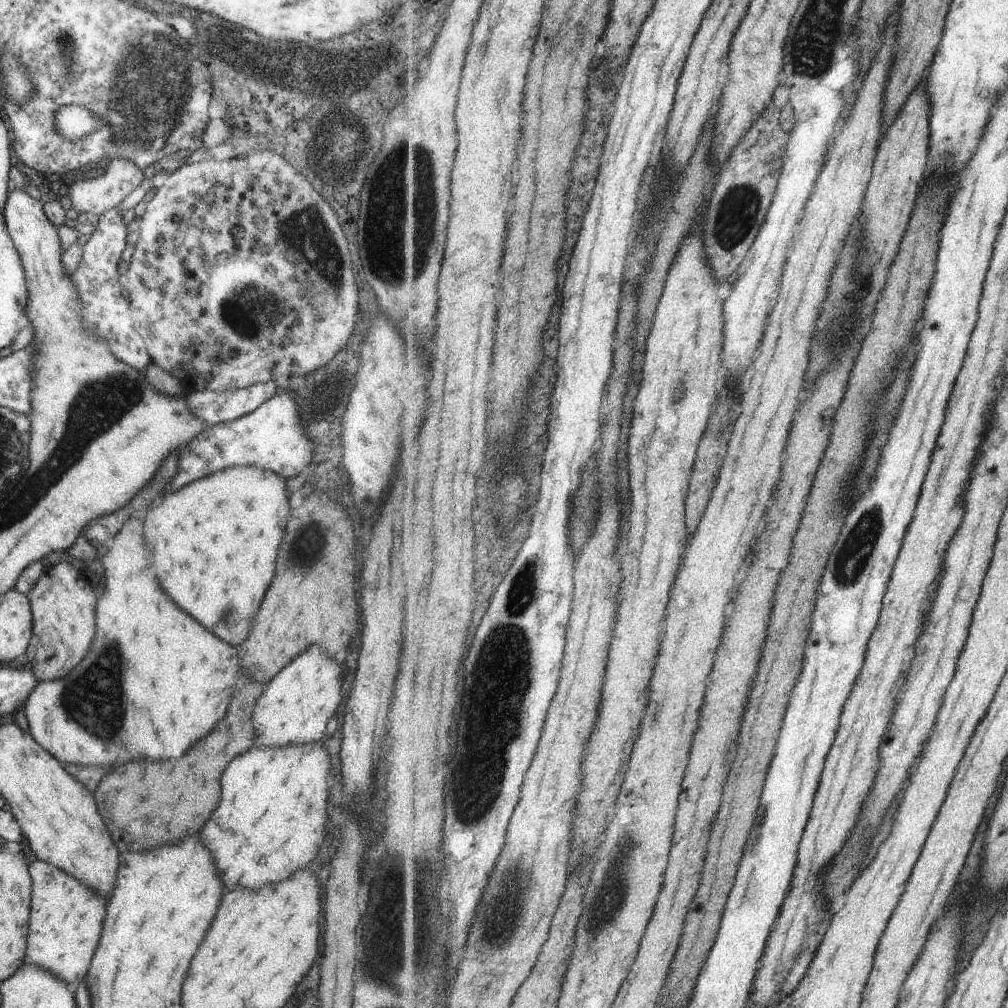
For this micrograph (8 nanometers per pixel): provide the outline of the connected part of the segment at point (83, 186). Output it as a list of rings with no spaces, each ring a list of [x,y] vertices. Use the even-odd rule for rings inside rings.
[[[123,157],[105,162],[103,174],[86,179],[74,179],[68,189],[71,208],[75,212],[90,212],[99,216],[118,204],[144,179],[144,171],[132,160]]]

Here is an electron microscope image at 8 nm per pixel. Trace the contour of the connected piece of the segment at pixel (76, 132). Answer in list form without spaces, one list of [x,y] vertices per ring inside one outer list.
[[[71,103],[55,110],[53,124],[57,134],[68,141],[76,141],[97,130],[100,127],[100,118],[84,106]]]

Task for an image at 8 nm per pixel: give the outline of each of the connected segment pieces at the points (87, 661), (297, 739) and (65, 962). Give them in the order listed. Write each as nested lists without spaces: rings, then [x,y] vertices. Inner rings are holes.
[[[133,512],[121,530],[112,538],[115,542],[110,545],[111,548],[104,549],[100,557],[104,568],[105,582],[103,582],[103,590],[96,598],[95,605],[95,634],[90,642],[88,651],[85,656],[61,678],[50,681],[39,681],[34,684],[30,693],[24,700],[24,714],[28,722],[28,731],[32,739],[39,744],[44,751],[53,755],[63,765],[89,765],[91,766],[111,766],[111,764],[121,764],[121,762],[129,762],[129,760],[163,760],[163,758],[176,758],[180,756],[195,742],[199,740],[203,734],[206,734],[215,726],[217,720],[223,716],[227,710],[227,704],[231,699],[233,691],[233,680],[235,680],[235,672],[239,670],[238,656],[235,656],[235,650],[211,632],[207,632],[197,620],[193,620],[187,616],[186,612],[179,612],[175,604],[171,604],[171,600],[167,600],[164,592],[159,590],[157,582],[155,582],[155,574],[149,568],[147,562],[147,550],[143,546],[144,538],[142,537],[142,527],[144,525],[142,512]]]
[[[311,644],[301,652],[299,656],[294,656],[284,665],[277,674],[274,674],[267,682],[267,688],[263,694],[257,698],[253,714],[251,714],[251,724],[253,724],[253,736],[255,736],[255,747],[286,747],[289,745],[315,743],[315,740],[323,738],[325,724],[329,722],[335,714],[339,702],[341,702],[341,672],[343,666],[331,660],[317,644]]]
[[[36,859],[28,865],[32,885],[30,888],[30,917],[26,934],[26,947],[22,958],[23,964],[36,964],[51,975],[56,976],[67,984],[78,985],[84,980],[93,956],[97,941],[102,931],[102,922],[106,913],[106,901],[101,895],[84,887],[83,883],[66,875],[59,868],[47,861]]]

